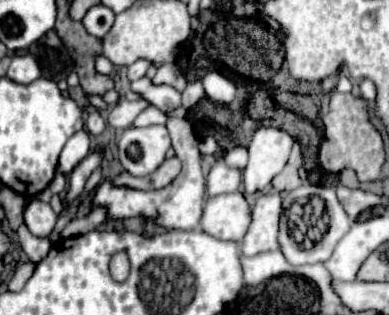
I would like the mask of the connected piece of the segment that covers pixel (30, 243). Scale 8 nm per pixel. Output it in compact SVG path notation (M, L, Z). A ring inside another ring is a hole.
M25 223L19 225L17 235L19 235L19 243L21 243L23 251L27 253L27 257L29 257L33 263L35 263L35 261L41 261L41 259L49 253L49 249L51 249L49 239L37 239L35 235L29 233L29 229L25 227Z

